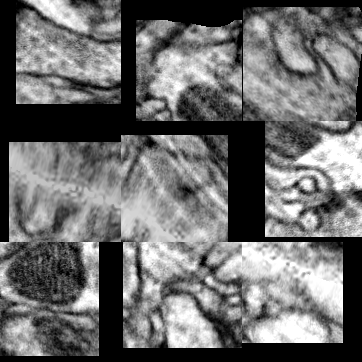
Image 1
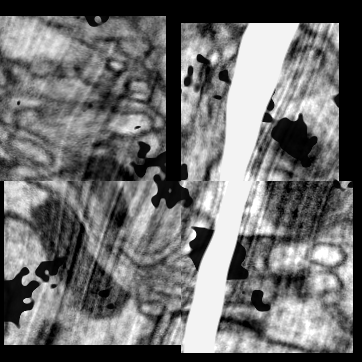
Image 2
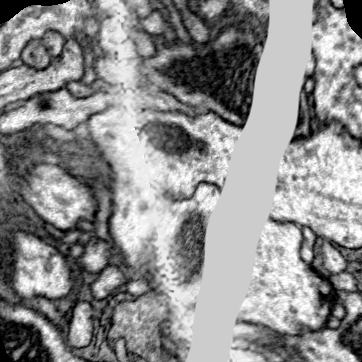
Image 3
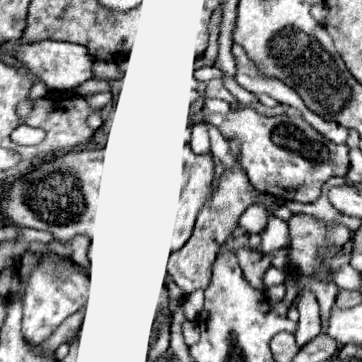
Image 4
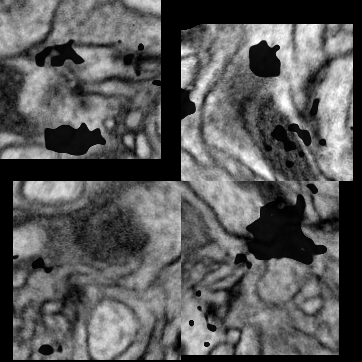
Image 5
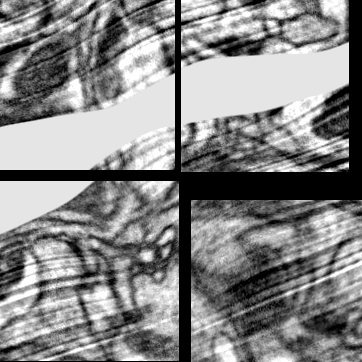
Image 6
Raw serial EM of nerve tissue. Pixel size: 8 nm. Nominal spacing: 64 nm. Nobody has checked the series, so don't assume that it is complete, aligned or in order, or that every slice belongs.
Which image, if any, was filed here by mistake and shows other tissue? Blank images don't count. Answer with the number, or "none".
3

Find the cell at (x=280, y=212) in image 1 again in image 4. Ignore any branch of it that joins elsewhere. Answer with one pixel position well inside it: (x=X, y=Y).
(x=361, y=171)

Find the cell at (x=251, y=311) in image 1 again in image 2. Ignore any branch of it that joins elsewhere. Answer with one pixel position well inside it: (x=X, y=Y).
(x=64, y=89)

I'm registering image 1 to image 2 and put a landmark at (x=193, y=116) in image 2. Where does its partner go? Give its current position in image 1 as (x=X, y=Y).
(x=169, y=311)

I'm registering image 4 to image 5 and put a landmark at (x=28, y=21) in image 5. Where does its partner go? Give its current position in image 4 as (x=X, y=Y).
(x=4, y=18)

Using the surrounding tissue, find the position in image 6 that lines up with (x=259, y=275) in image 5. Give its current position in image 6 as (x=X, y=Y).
(x=194, y=27)

